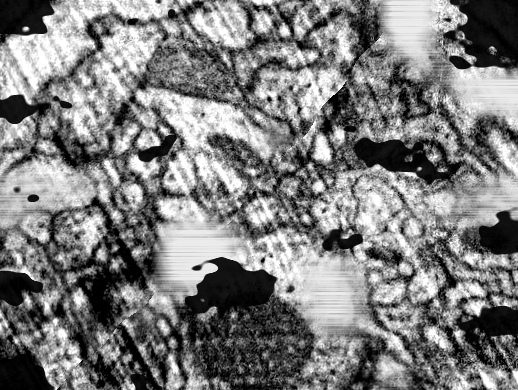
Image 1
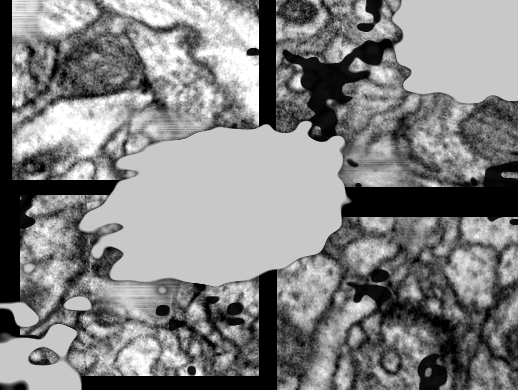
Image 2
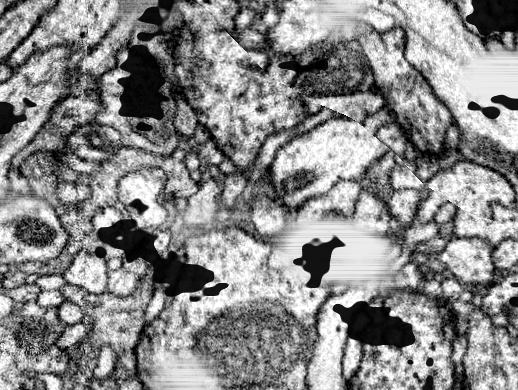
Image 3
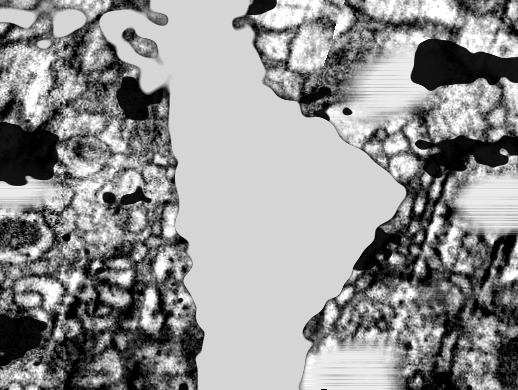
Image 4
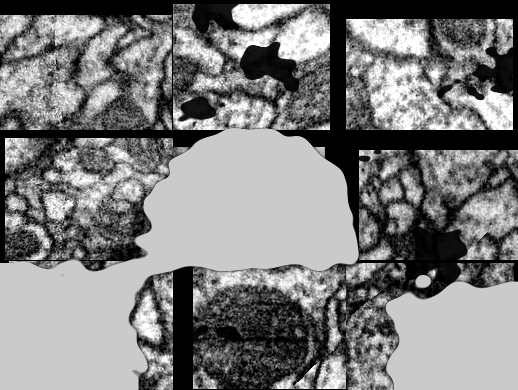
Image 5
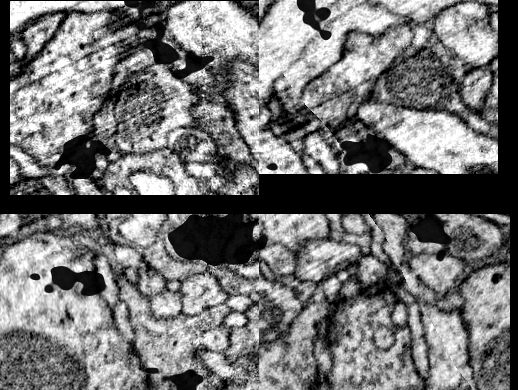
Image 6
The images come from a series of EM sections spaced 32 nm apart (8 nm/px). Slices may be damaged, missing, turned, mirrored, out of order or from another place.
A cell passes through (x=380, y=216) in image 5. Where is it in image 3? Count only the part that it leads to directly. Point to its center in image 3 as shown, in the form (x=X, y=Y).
(x=380, y=173)

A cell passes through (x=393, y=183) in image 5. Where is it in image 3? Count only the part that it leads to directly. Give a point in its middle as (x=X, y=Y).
(x=406, y=177)

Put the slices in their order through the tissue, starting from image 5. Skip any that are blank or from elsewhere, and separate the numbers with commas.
5, 4, 1, 2, 3, 6

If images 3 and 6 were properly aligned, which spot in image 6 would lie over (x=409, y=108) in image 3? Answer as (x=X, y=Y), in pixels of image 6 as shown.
(x=328, y=112)

